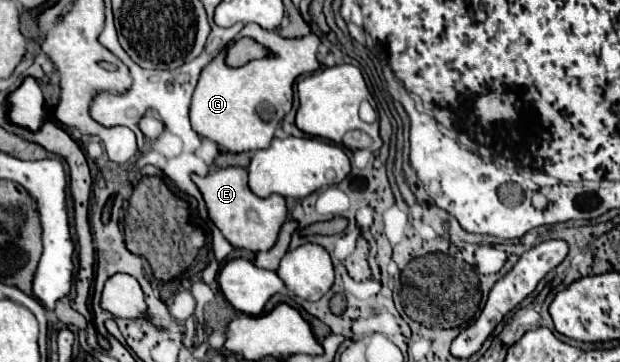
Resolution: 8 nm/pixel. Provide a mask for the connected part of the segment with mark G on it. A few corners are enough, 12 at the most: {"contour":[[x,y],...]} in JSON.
{"contour":[[256,23],[235,38],[263,59],[201,71],[191,99],[197,135],[231,153],[267,149],[297,75],[319,69],[319,37],[285,39]]}

